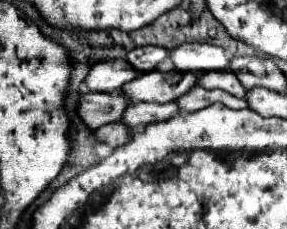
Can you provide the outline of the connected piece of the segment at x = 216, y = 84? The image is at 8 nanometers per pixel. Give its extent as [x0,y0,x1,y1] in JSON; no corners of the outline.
[197,71,245,97]

